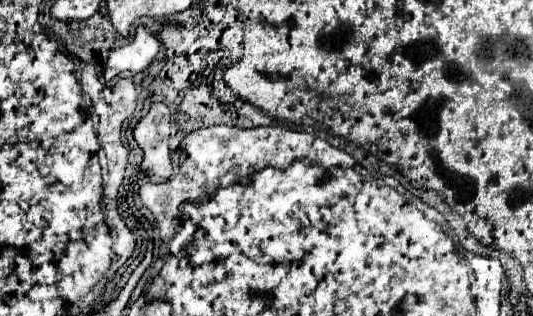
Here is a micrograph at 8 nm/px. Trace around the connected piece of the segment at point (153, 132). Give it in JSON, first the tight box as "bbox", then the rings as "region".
{"bbox":[134,102,172,178],"region":[[[156,102],[134,128],[134,140],[144,150],[142,172],[146,176],[170,178],[172,162],[168,150],[168,136],[170,136],[170,110],[166,104]]]}

